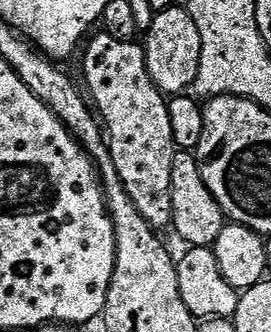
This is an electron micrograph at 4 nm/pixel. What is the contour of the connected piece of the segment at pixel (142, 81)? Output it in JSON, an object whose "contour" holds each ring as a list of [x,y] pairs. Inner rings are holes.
{"contour":[[[96,34],[83,48],[84,79],[88,82],[87,94],[99,118],[106,124],[108,150],[112,153],[114,169],[118,169],[126,193],[130,193],[130,199],[138,205],[138,213],[146,217],[153,229],[167,228],[172,222],[170,173],[178,150],[174,129],[170,129],[168,99],[154,85],[144,48],[139,42],[118,41],[118,37]]]}

